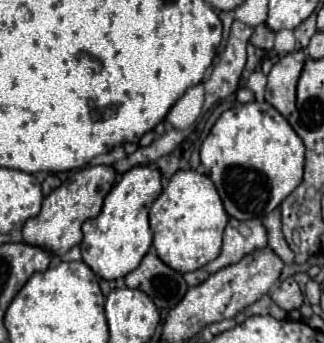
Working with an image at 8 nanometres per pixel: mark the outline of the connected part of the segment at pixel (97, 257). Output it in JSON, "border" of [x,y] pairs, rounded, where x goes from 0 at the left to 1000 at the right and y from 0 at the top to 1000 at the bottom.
{"border":[[[407,487],[377,522],[346,545],[321,580],[321,603],[296,638],[278,638],[253,656],[259,697],[247,708],[253,761],[327,819],[389,808],[414,790],[438,749],[469,714],[469,673],[457,662],[457,609],[500,557],[494,504],[481,487]]]}

